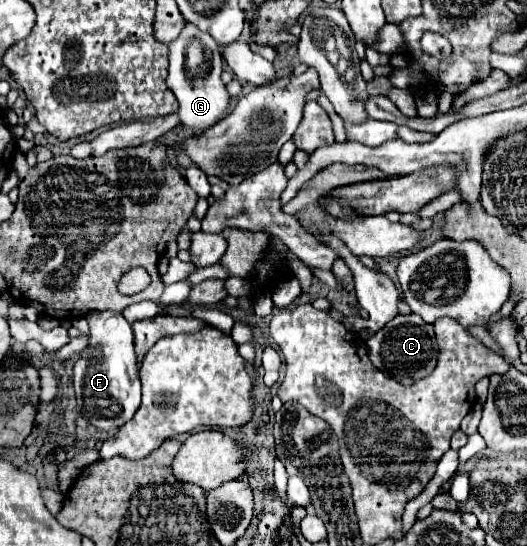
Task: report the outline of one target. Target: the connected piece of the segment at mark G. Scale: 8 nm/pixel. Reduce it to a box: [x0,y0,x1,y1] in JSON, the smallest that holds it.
[166,23,230,137]

